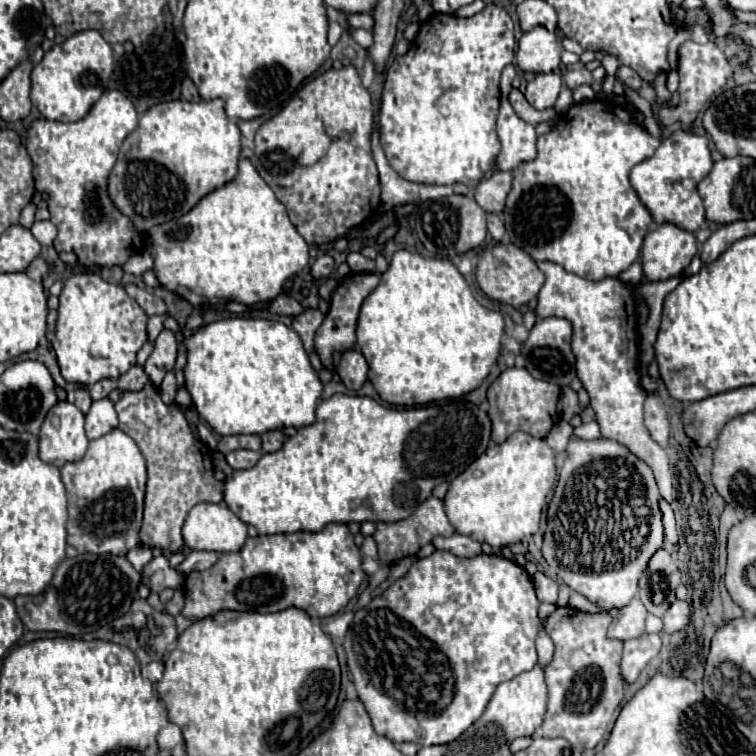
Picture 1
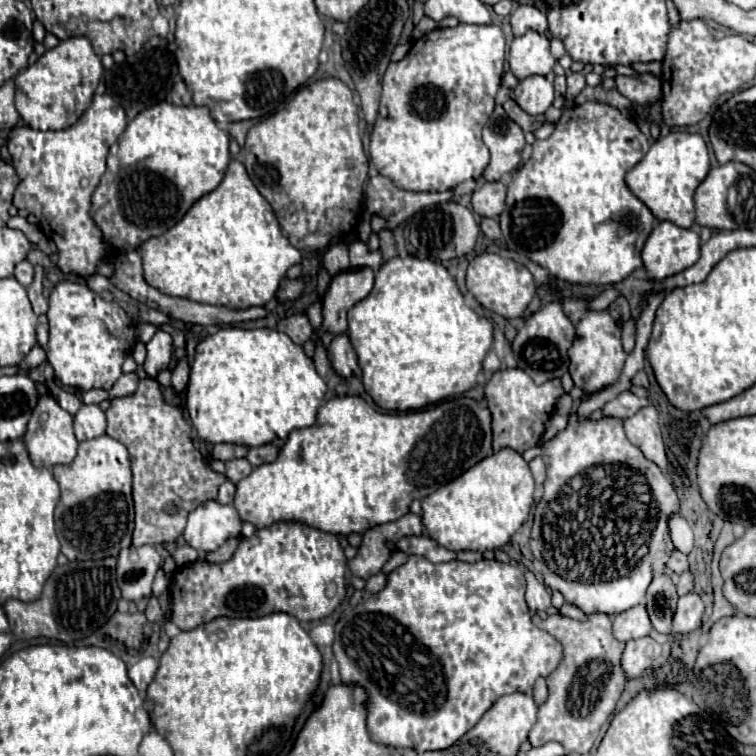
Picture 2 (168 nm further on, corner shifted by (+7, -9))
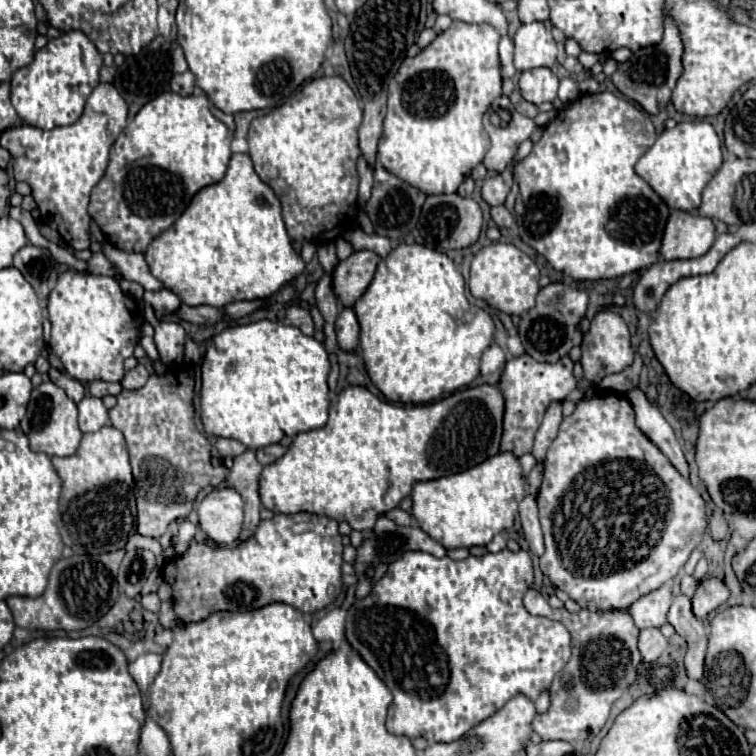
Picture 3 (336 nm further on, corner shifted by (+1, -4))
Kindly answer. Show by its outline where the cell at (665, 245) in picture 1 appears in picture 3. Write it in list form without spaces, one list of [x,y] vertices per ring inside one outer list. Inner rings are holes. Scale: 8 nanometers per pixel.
[[[671,211],[659,255],[665,261],[695,259],[709,251],[715,241],[715,225],[711,219],[685,211]]]

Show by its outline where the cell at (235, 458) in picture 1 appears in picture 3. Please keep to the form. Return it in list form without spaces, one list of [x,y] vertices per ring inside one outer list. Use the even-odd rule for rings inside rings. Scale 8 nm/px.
[[[245,451],[243,455],[233,459],[233,467],[231,467],[231,475],[227,477],[227,483],[231,489],[235,489],[245,503],[245,523],[243,523],[243,531],[239,533],[239,541],[247,541],[257,525],[259,525],[259,511],[261,511],[261,501],[259,501],[259,473],[261,473],[261,465],[255,459],[253,451]]]

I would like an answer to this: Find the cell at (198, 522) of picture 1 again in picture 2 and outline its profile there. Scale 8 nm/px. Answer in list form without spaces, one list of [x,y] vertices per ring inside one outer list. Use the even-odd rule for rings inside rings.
[[[207,500],[199,504],[187,520],[185,542],[195,550],[213,552],[225,540],[241,534],[241,518],[231,504],[219,504],[217,500]]]

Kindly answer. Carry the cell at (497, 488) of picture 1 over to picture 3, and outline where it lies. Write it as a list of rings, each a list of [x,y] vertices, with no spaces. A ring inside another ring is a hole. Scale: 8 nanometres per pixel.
[[[507,451],[449,477],[421,481],[413,487],[413,517],[419,527],[445,549],[487,545],[497,533],[511,529],[519,513],[519,503],[527,497],[527,477],[519,459]]]

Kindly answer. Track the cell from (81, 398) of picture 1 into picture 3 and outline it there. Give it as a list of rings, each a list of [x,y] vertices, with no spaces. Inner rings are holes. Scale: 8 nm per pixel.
[[[49,369],[49,377],[51,377],[51,381],[57,385],[57,387],[61,387],[67,395],[69,395],[69,399],[73,399],[75,403],[79,403],[81,399],[83,399],[83,393],[85,393],[85,389],[83,389],[83,385],[77,381],[77,379],[71,379],[69,375],[65,375],[65,373],[61,373],[61,371],[57,371],[57,369]]]

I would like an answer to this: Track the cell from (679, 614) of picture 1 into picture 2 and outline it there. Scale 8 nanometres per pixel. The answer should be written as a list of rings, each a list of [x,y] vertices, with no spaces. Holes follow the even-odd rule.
[[[689,592],[679,598],[677,612],[673,616],[673,634],[689,634],[701,626],[705,604],[699,594]]]

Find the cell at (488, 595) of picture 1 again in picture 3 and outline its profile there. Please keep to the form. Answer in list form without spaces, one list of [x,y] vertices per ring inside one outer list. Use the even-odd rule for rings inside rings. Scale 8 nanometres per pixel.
[[[503,549],[499,553],[487,553],[483,557],[469,555],[463,561],[453,561],[449,557],[437,559],[437,557],[433,557],[429,553],[423,553],[423,551],[407,551],[401,559],[397,559],[395,563],[389,565],[387,573],[375,583],[373,591],[365,599],[357,601],[349,609],[347,623],[345,623],[347,643],[379,675],[379,679],[389,687],[389,691],[393,695],[393,703],[391,703],[389,715],[387,715],[387,731],[389,733],[405,735],[409,739],[425,737],[429,743],[457,741],[471,727],[479,725],[481,721],[491,717],[495,711],[499,711],[515,695],[525,695],[531,701],[535,701],[541,691],[549,689],[553,677],[565,667],[565,663],[571,657],[571,635],[559,621],[551,621],[551,619],[545,619],[545,617],[535,617],[525,609],[523,595],[531,585],[533,585],[533,565],[531,565],[531,557],[529,557],[527,551],[511,553],[509,549]]]

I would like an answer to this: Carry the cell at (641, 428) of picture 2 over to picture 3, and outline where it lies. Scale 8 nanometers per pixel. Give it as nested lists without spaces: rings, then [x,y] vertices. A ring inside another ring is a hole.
[[[631,389],[627,393],[627,399],[631,401],[631,405],[635,409],[635,425],[637,425],[637,429],[661,449],[661,453],[671,461],[671,465],[683,477],[689,477],[687,461],[685,461],[685,457],[681,453],[681,447],[679,447],[679,443],[677,443],[677,439],[673,435],[673,429],[663,419],[659,407],[655,407],[641,389]]]

